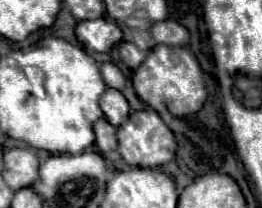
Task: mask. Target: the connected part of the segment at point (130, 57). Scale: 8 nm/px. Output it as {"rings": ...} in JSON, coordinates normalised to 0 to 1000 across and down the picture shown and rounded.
{"rings":[[[454,207],[454,264],[462,264],[462,293],[492,322],[492,332],[523,332],[546,284],[553,284],[553,255],[538,236],[523,236],[523,216],[508,207]]]}

